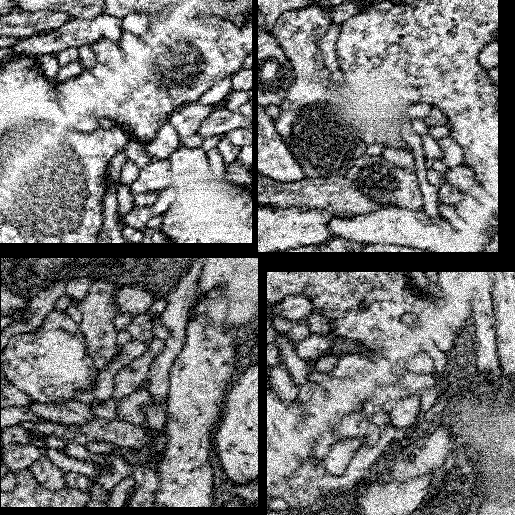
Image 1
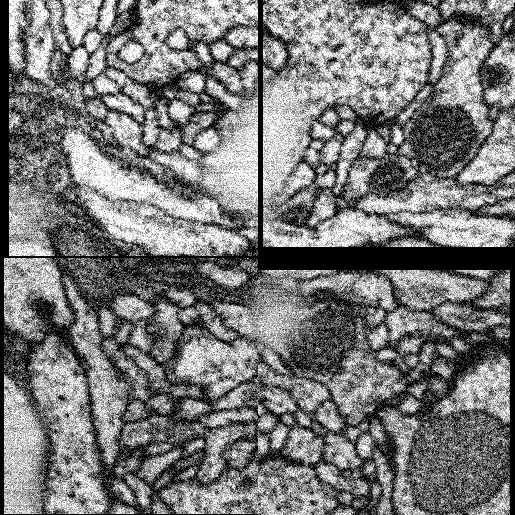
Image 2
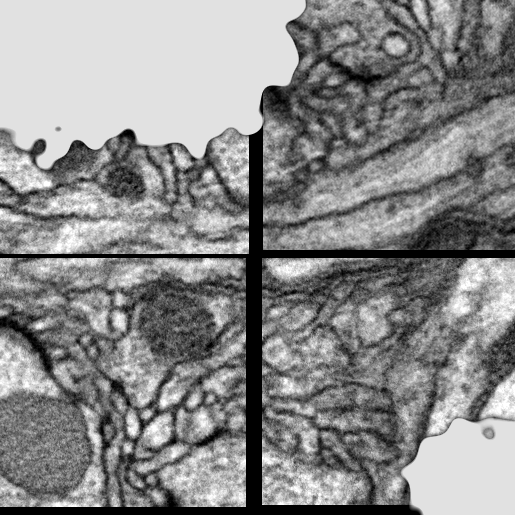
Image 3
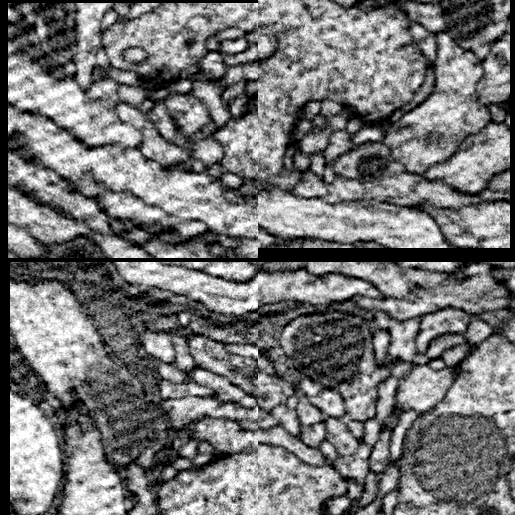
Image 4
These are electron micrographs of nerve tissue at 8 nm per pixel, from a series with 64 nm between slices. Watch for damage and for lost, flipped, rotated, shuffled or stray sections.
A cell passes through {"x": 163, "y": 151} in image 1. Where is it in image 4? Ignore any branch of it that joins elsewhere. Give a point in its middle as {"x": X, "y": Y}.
{"x": 331, "y": 405}

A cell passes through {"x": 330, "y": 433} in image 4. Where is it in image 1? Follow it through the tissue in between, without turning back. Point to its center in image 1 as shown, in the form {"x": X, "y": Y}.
{"x": 155, "y": 176}

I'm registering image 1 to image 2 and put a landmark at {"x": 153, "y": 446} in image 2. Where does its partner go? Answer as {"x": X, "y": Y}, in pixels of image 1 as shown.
{"x": 102, "y": 446}

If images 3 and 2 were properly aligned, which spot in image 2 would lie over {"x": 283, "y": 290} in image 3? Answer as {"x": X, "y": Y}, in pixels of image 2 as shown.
{"x": 239, "y": 300}

